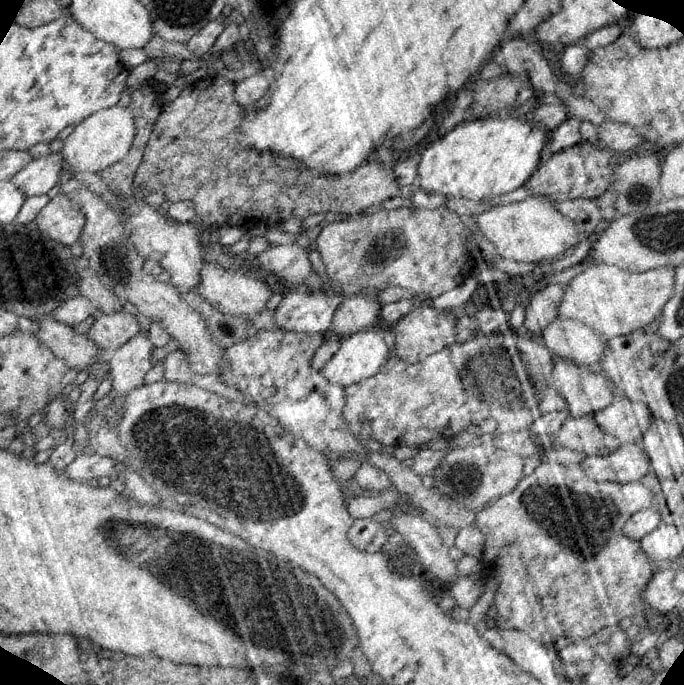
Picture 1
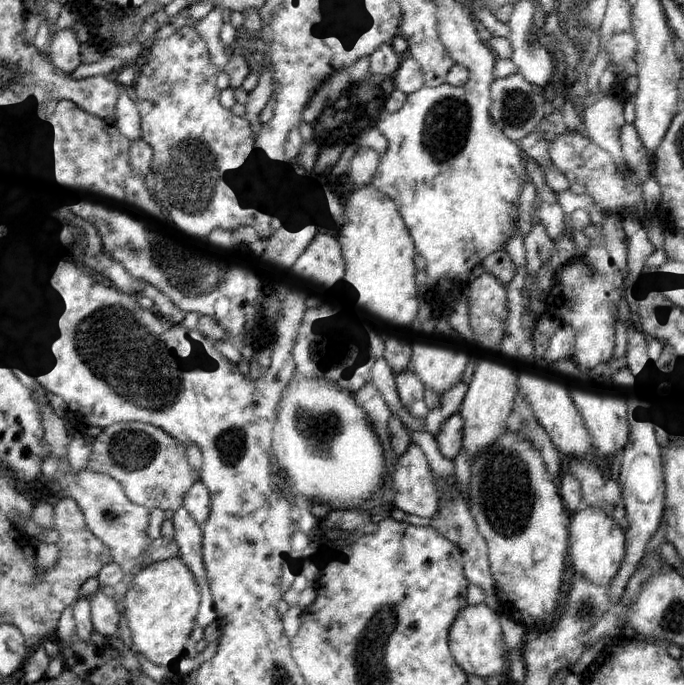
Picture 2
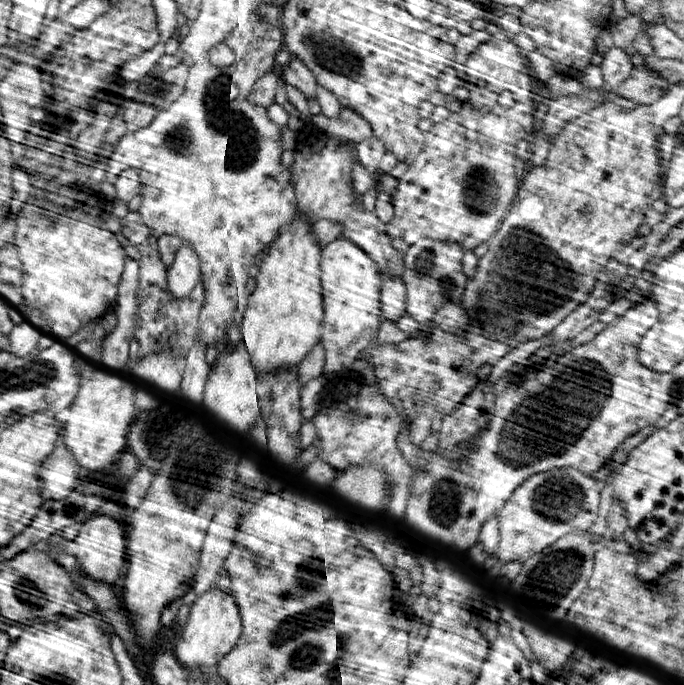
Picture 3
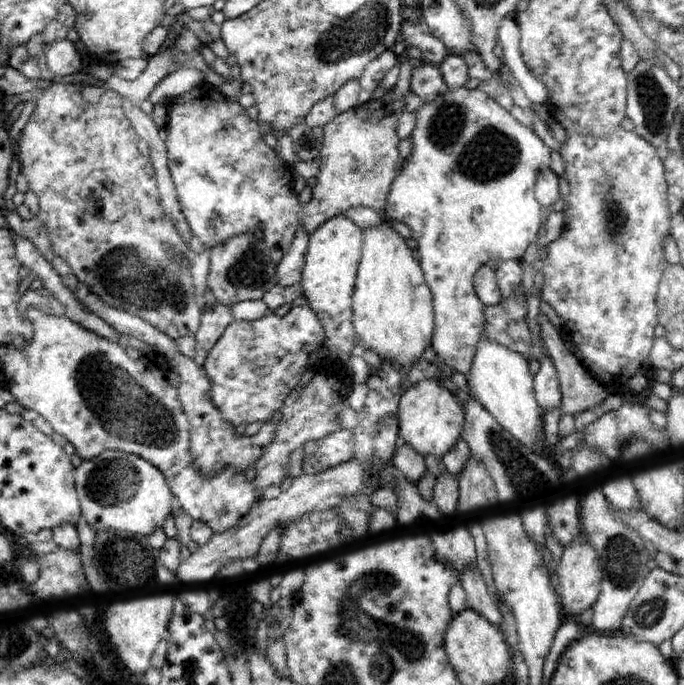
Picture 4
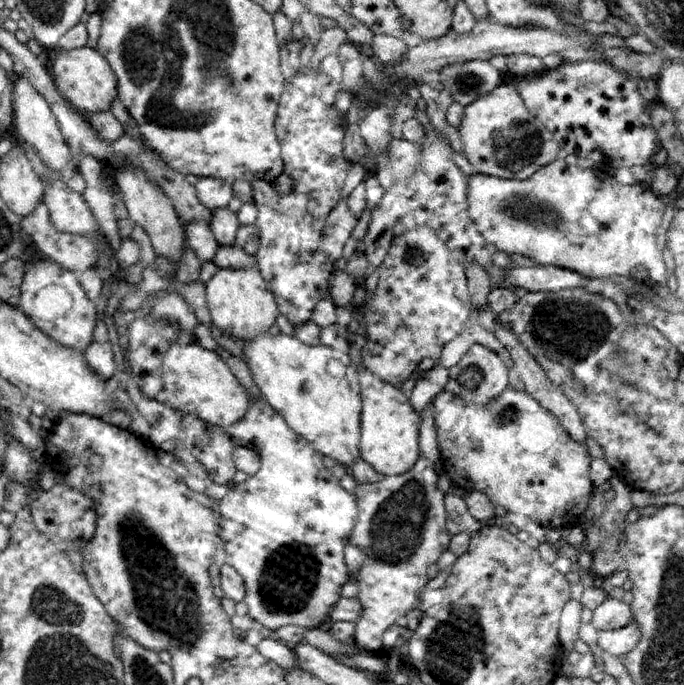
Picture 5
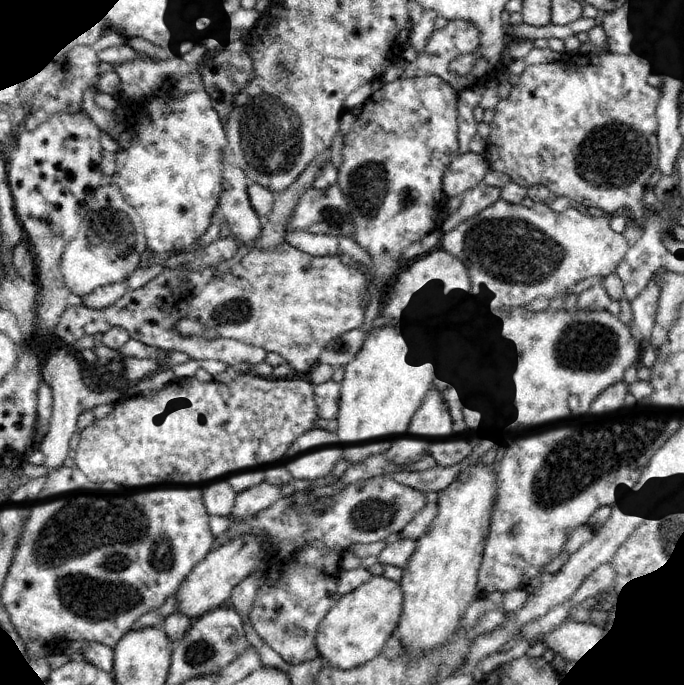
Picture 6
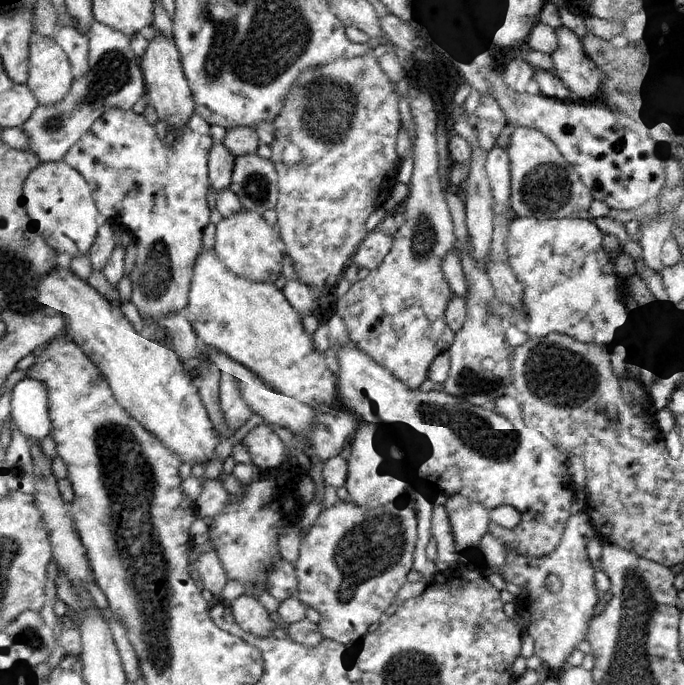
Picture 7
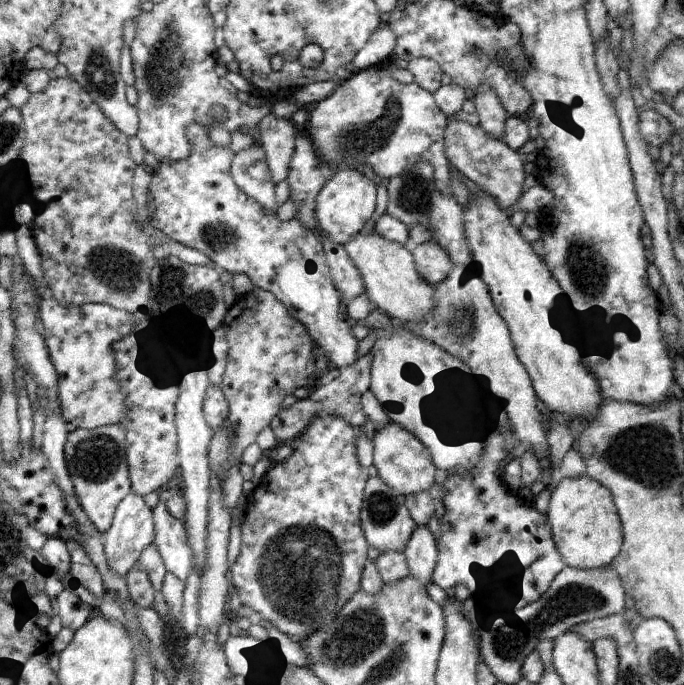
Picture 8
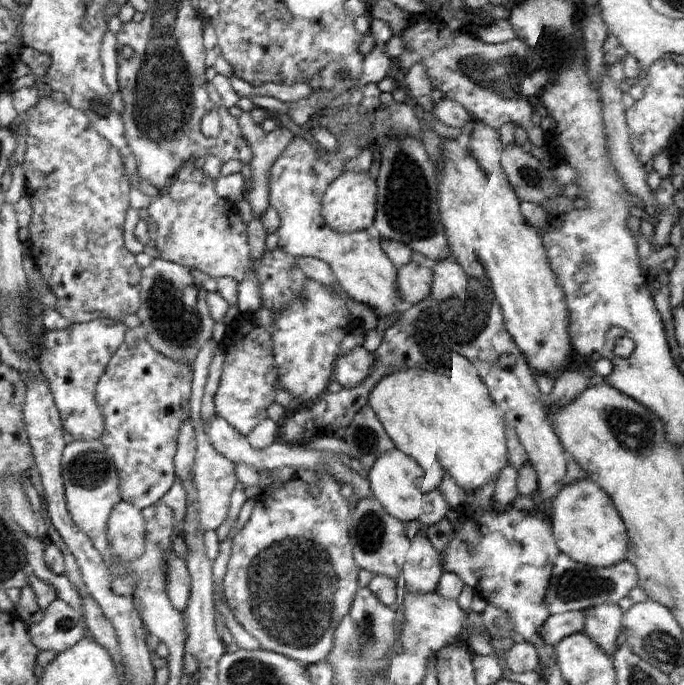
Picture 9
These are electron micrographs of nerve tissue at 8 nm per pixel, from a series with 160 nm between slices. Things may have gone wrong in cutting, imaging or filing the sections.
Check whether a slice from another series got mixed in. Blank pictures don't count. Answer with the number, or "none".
1

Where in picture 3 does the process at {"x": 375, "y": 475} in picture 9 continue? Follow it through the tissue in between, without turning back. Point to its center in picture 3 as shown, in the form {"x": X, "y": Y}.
{"x": 231, "y": 398}

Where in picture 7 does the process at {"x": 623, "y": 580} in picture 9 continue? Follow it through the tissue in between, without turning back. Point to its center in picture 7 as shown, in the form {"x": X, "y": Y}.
{"x": 113, "y": 80}

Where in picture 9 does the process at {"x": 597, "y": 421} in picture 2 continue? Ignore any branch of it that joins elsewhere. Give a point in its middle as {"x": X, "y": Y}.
{"x": 587, "y": 526}

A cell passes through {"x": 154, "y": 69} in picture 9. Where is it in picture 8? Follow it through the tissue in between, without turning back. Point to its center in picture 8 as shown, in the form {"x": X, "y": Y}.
{"x": 174, "y": 58}

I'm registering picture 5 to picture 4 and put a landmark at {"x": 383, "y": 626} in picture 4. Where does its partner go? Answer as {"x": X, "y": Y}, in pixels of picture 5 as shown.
{"x": 183, "y": 76}

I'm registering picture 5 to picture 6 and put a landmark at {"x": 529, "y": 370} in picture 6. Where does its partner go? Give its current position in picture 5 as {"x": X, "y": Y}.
{"x": 285, "y": 518}

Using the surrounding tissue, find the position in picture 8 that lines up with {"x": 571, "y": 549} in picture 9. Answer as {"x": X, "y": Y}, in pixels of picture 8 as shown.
{"x": 568, "y": 562}

